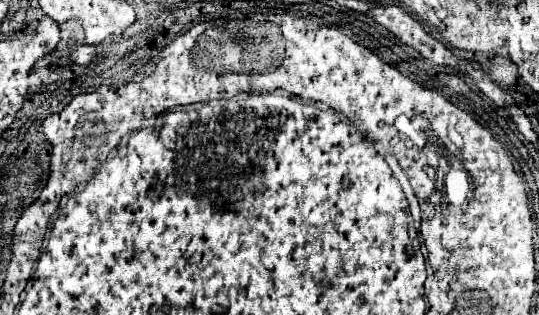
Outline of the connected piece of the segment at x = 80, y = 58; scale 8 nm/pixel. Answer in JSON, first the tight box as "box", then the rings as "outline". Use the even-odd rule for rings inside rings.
{"box":[72,45,96,65],"outline":[[[80,45],[78,51],[72,55],[72,61],[78,63],[78,65],[86,65],[86,63],[90,63],[90,59],[94,55],[96,55],[96,51],[94,51],[92,45]]]}

